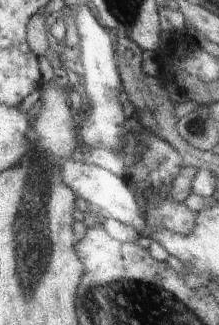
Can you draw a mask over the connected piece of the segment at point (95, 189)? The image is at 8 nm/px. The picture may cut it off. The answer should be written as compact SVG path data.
M67 159L65 163L61 163L62 180L75 192L81 199L99 209L102 213L107 214L125 225L132 225L139 233L147 227L143 215L144 210L142 201L131 192L131 188L127 185L122 176L115 175L108 169L79 162L75 159Z

